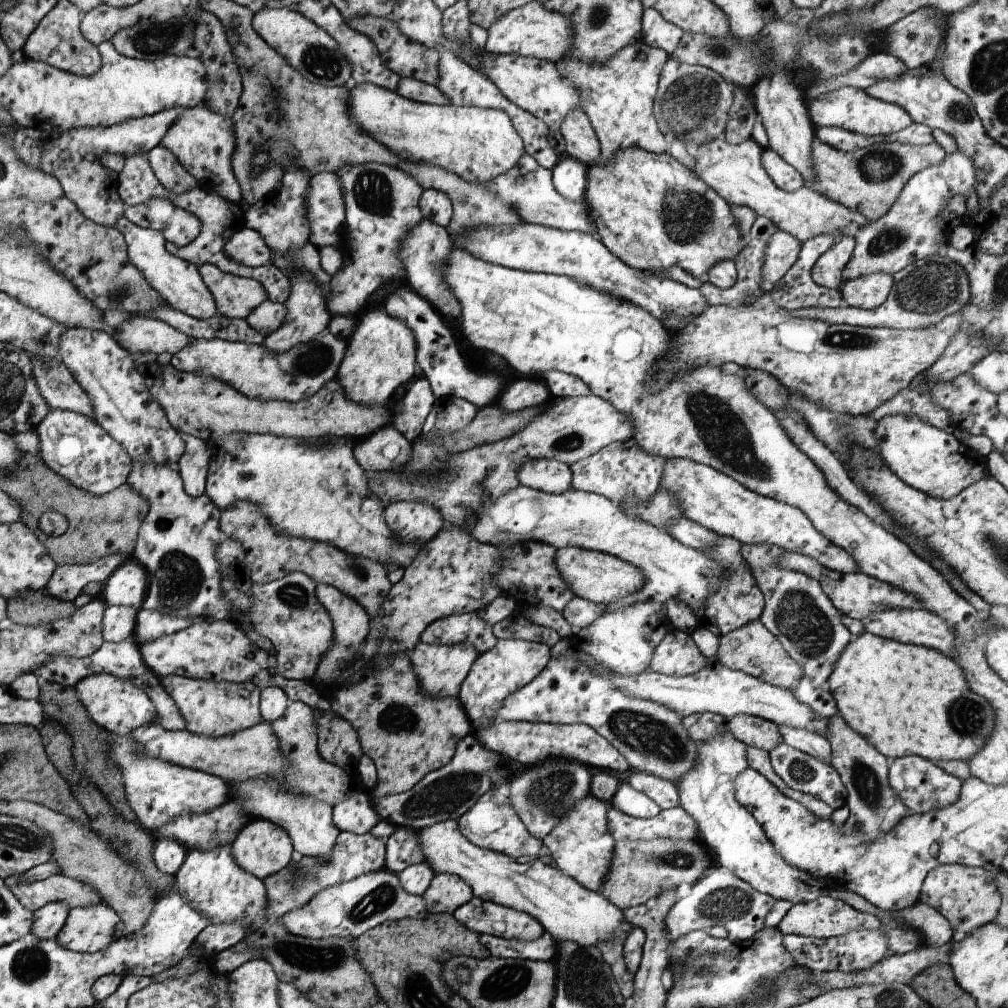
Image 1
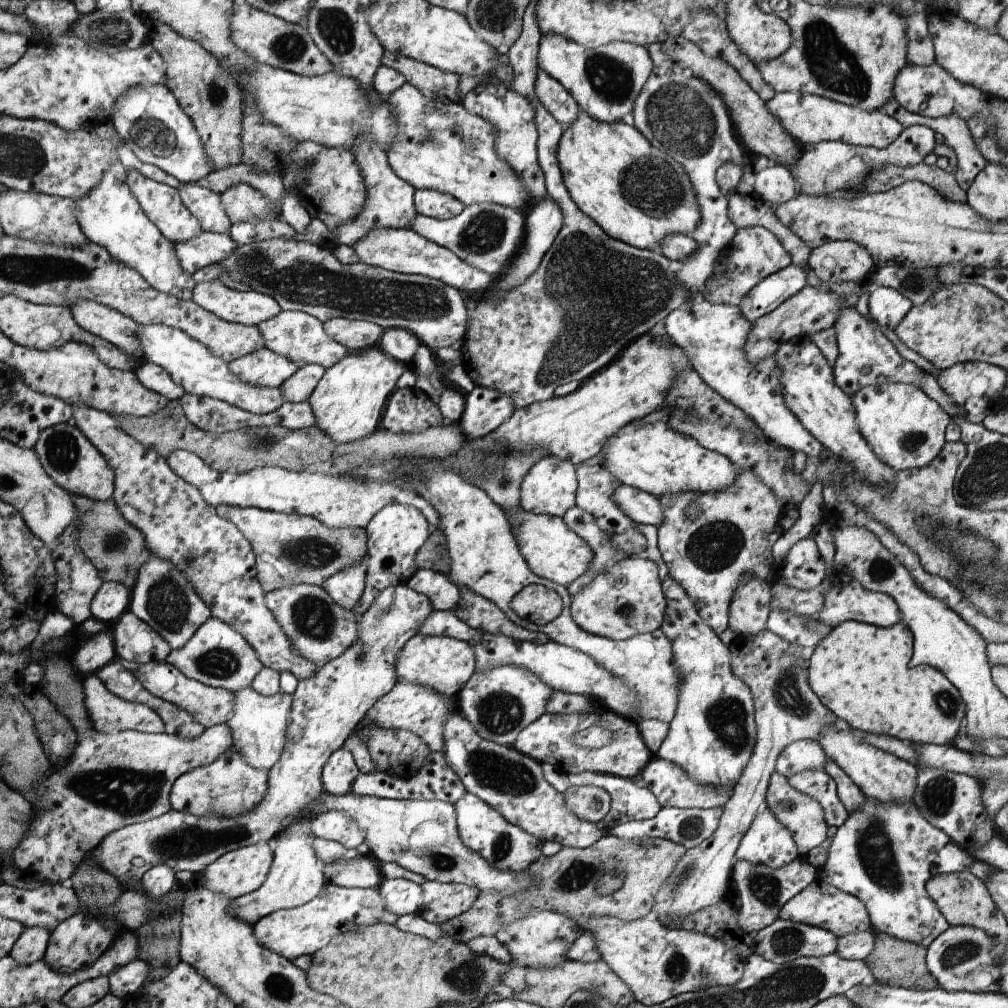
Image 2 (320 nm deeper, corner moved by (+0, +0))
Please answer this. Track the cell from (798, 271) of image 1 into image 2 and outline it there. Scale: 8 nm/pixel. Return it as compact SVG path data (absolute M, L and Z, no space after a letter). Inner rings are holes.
M790 263L776 273L753 284L739 301L742 317L752 323L756 318L771 312L784 300L806 285L807 264L803 267Z

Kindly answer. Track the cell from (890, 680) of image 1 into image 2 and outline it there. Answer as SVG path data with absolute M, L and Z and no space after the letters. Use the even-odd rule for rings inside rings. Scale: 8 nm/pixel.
M900 620L888 627L878 627L857 621L843 621L834 626L827 636L824 636L814 647L806 662L806 679L808 687L813 694L819 698L819 702L828 708L843 724L853 730L875 733L876 735L890 736L902 741L913 743L931 743L934 745L952 744L953 737L963 727L964 704L958 690L943 676L942 672L935 670L932 666L915 665L910 662L912 657L912 634L911 631Z

